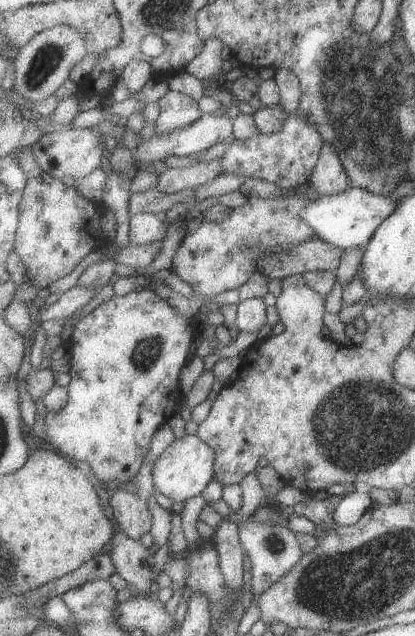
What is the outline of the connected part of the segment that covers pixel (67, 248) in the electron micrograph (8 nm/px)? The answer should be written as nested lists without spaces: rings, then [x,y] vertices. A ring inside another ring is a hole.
[[[41,174],[41,176],[36,178],[29,179],[27,184],[27,188],[25,188],[24,199],[21,202],[21,218],[20,218],[20,228],[18,229],[16,235],[16,254],[22,261],[22,264],[26,268],[26,276],[28,278],[28,282],[31,283],[33,287],[40,287],[47,285],[50,281],[55,282],[59,278],[67,276],[77,268],[77,265],[87,254],[90,252],[94,252],[99,248],[103,248],[107,245],[105,242],[104,236],[110,234],[110,232],[106,232],[103,234],[103,214],[105,207],[101,203],[96,203],[93,201],[89,201],[85,199],[79,192],[77,192],[77,188],[67,186],[65,182],[62,182],[61,179],[57,179],[56,177],[50,176],[49,174]]]

